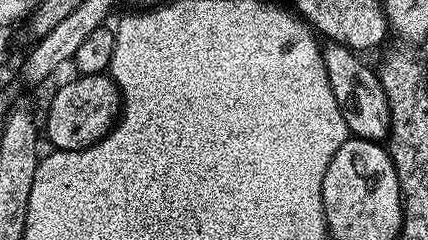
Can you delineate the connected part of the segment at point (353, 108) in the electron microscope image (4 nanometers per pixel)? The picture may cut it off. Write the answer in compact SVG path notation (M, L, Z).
M324 41L322 47L325 72L329 76L329 88L333 88L333 100L337 100L341 116L345 116L348 131L356 138L382 143L391 133L391 113L385 88L379 82L376 67L366 66L359 59L362 57L347 46Z

